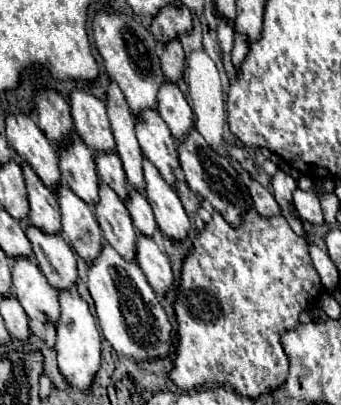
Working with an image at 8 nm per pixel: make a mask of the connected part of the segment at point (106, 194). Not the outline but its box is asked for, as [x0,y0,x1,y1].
[96,182,136,260]

